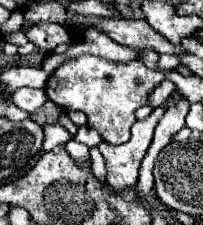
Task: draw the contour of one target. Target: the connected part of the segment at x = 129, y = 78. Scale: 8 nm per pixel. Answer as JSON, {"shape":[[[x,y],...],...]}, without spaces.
{"shape":[[[82,55],[64,61],[48,79],[46,95],[60,109],[82,111],[88,117],[88,127],[96,129],[104,141],[110,145],[120,145],[130,139],[130,127],[136,117],[134,111],[146,105],[148,93],[164,79],[160,71],[148,69],[142,61],[132,63],[112,63],[102,57]]]}

